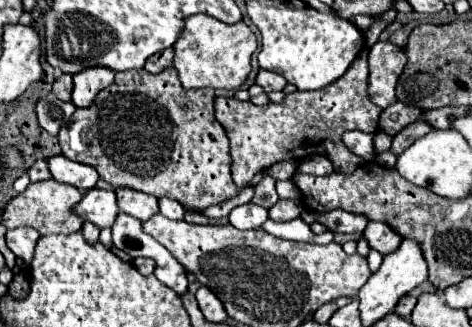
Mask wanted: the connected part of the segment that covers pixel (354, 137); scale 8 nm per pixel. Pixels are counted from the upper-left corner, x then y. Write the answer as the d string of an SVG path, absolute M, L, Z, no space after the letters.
M352 130L352 132L344 134L342 140L344 140L346 148L348 148L352 154L360 156L360 158L366 160L366 162L372 162L372 160L374 160L374 154L376 154L376 152L374 152L374 142L372 142L374 136L372 136L372 134Z

